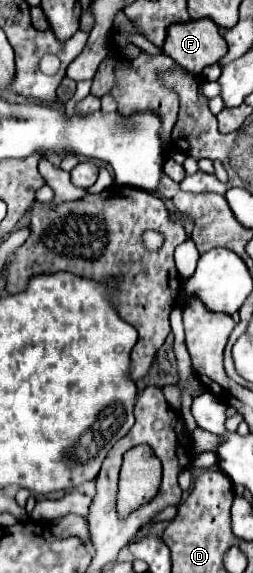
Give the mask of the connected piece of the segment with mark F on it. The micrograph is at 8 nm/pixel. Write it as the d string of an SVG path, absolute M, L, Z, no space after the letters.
M203 17L171 25L167 29L163 53L185 71L199 75L207 65L217 63L227 53L227 45L219 27L209 17Z

